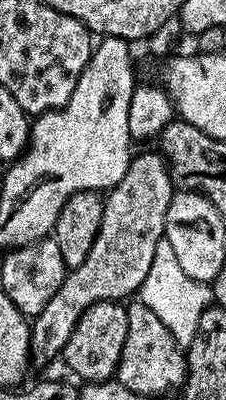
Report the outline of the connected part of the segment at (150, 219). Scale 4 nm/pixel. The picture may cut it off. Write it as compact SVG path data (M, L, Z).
M156 151L135 154L119 183L107 192L98 236L78 268L69 270L57 294L31 322L31 360L46 363L63 352L78 319L94 302L122 301L133 296L146 279L165 231L165 215L176 192L167 162Z

